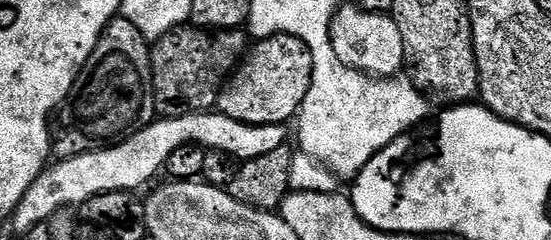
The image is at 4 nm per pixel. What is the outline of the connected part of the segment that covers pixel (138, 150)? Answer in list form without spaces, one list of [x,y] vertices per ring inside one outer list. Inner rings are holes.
[[[218,110],[159,118],[156,121],[156,124],[151,124],[148,128],[140,127],[134,134],[118,144],[112,144],[110,148],[58,161],[54,165],[56,168],[44,168],[24,194],[22,207],[54,210],[64,206],[81,206],[90,196],[102,192],[139,190],[142,184],[147,184],[154,178],[158,168],[160,171],[166,165],[169,154],[173,154],[177,146],[197,144],[208,152],[224,152],[232,160],[244,162],[270,154],[276,148],[286,145],[289,140],[286,132],[288,129],[282,124],[246,124],[237,122],[237,118],[229,118]]]

